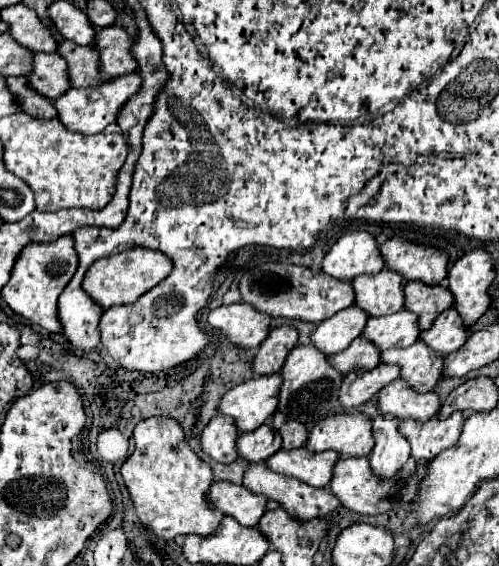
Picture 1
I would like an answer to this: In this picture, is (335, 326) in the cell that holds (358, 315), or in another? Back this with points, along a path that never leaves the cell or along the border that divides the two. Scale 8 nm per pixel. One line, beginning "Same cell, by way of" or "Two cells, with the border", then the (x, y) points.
Same cell, by way of (346, 325)

